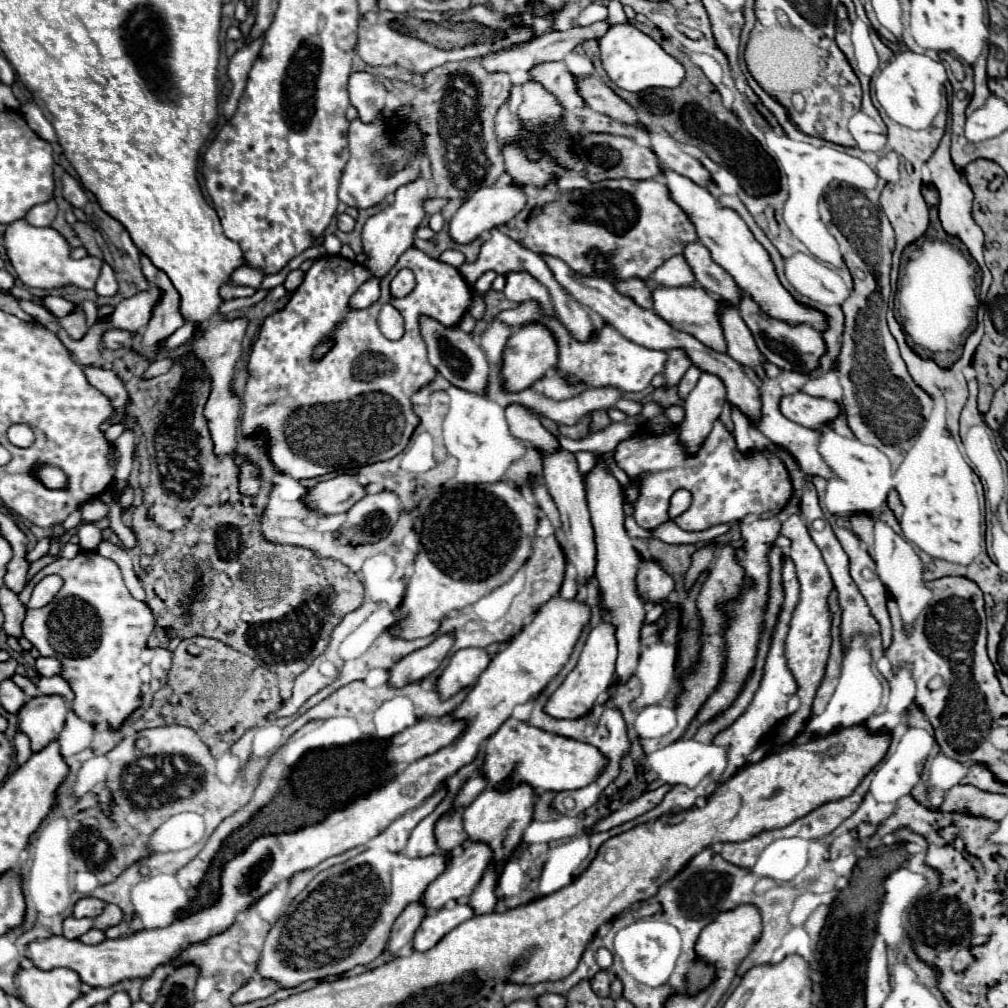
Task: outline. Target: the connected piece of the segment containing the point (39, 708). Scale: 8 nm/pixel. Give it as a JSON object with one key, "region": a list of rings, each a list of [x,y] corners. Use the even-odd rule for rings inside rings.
{"region":[[[35,697],[27,701],[19,711],[19,731],[31,741],[31,751],[37,753],[55,741],[65,725],[65,701],[61,697]]]}

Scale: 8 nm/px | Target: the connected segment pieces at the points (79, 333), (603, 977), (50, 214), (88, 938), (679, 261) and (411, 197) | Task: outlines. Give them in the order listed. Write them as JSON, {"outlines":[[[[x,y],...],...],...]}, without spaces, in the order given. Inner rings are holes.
{"outlines":[[[[63,317],[63,319],[59,321],[59,325],[61,325],[61,327],[69,333],[69,337],[75,339],[75,341],[83,339],[85,333],[87,333],[85,317]]],[[[599,971],[593,979],[591,979],[591,985],[593,985],[593,991],[599,995],[599,997],[609,997],[609,987],[611,987],[611,981],[615,979],[615,975],[611,971]]],[[[47,201],[47,203],[41,203],[41,205],[35,205],[33,209],[29,209],[27,213],[27,221],[31,225],[37,225],[37,227],[47,227],[51,225],[51,221],[55,219],[57,215],[57,205],[55,201]]],[[[89,929],[87,933],[83,933],[81,937],[79,937],[79,941],[81,943],[87,943],[87,945],[97,945],[97,943],[101,943],[105,939],[105,933],[103,931],[97,931],[97,929]]],[[[677,255],[657,267],[651,275],[659,285],[665,287],[683,287],[693,283],[693,273],[689,273],[689,265],[685,265],[685,257]]],[[[419,177],[415,183],[409,183],[401,189],[397,189],[395,193],[395,201],[385,207],[383,211],[379,211],[377,215],[369,217],[365,227],[363,227],[363,251],[367,255],[367,259],[363,261],[363,265],[371,271],[371,279],[367,279],[351,297],[349,307],[351,309],[367,309],[369,305],[373,305],[379,295],[381,295],[381,279],[389,273],[389,269],[397,263],[397,259],[413,245],[413,233],[419,227],[419,223],[425,217],[423,211],[423,201],[427,195],[427,181],[423,177]]]]}

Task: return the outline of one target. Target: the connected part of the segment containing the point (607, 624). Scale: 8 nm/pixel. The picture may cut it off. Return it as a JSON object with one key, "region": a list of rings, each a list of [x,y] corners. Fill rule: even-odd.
{"region":[[[603,609],[601,611],[601,623],[591,629],[591,633],[589,633],[589,637],[587,637],[587,641],[583,645],[577,667],[567,675],[563,685],[545,703],[543,711],[547,715],[551,715],[553,719],[577,719],[577,717],[583,717],[583,715],[587,715],[591,711],[597,697],[609,685],[613,685],[613,681],[615,681],[615,659],[617,659],[615,631],[617,631],[617,627],[611,623],[609,611]]]}

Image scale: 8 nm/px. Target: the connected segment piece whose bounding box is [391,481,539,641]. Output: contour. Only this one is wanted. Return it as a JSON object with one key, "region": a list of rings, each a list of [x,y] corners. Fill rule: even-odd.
{"region":[[[505,481],[493,485],[465,485],[457,489],[437,491],[425,497],[419,505],[419,515],[415,521],[421,551],[415,559],[413,575],[399,607],[399,619],[391,625],[393,635],[407,641],[429,637],[439,629],[449,611],[459,611],[467,605],[473,605],[483,595],[489,595],[493,589],[505,585],[531,555],[531,541],[535,537],[537,519],[539,507],[535,505],[535,501],[529,501],[517,487]],[[489,495],[495,495],[505,505],[491,505]]]}

